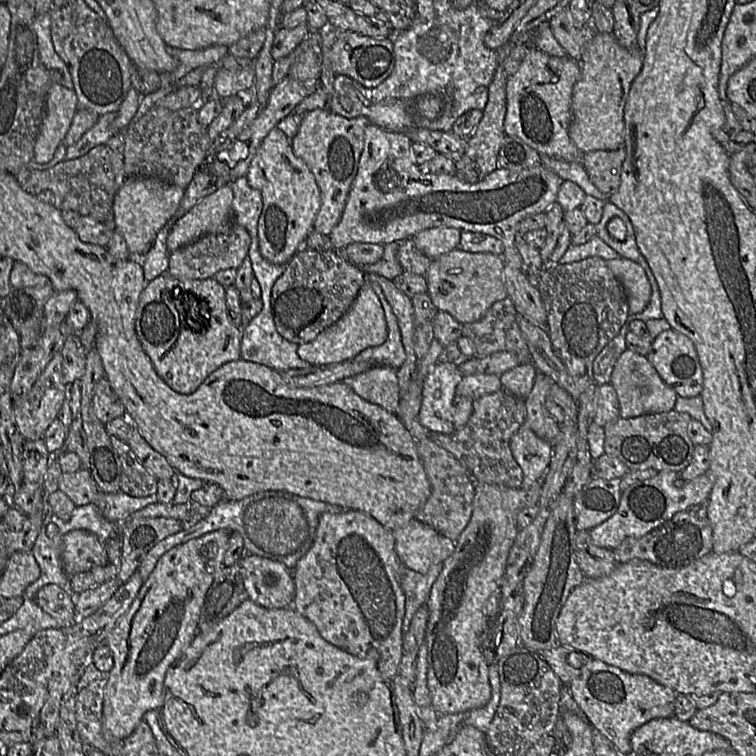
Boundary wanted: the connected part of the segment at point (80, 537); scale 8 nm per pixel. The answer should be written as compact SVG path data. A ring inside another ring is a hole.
M73 530L63 536L61 559L65 573L71 578L107 562L104 544L95 535Z

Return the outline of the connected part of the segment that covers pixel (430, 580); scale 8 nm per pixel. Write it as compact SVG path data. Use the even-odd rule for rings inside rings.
M436 564L426 573L418 573L402 566L401 587L405 594L405 615L402 626L404 634L417 611L425 606L430 590L441 573L442 567L443 564Z

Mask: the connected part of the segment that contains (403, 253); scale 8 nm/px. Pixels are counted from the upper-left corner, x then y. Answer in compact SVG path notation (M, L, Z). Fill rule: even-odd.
M412 238L401 241L393 241L384 245L386 259L393 259L397 256L404 272L425 275L428 271L432 259L419 250Z

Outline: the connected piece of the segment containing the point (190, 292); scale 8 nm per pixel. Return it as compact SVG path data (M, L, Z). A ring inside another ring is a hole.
M167 272L149 281L140 294L135 315L137 336L157 374L178 393L194 393L216 369L241 358L242 330L235 325L228 312L226 289L214 278L188 280Z

